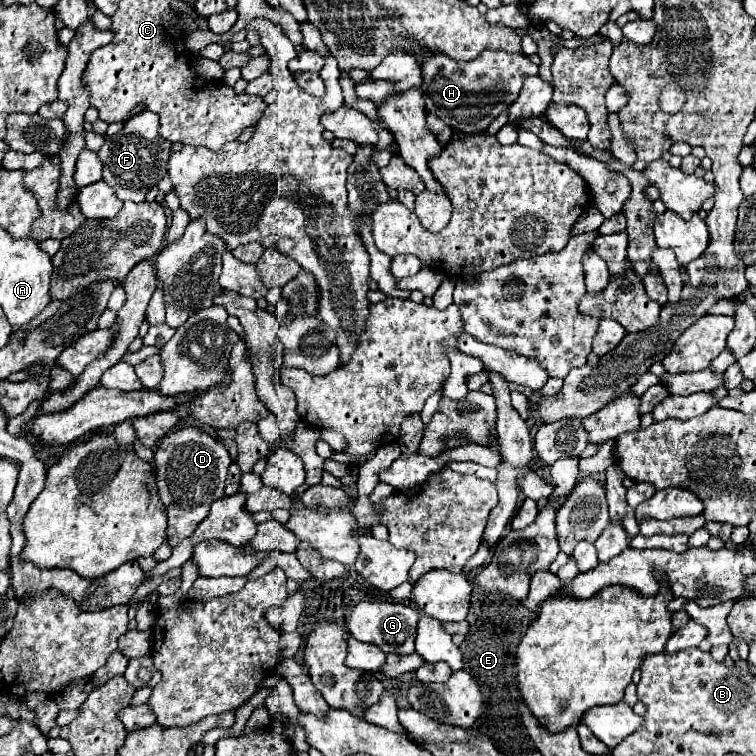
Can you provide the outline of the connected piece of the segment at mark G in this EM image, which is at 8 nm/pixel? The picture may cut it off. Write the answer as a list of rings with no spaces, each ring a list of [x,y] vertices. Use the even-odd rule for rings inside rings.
[[[363,601],[353,607],[349,617],[349,633],[363,641],[373,643],[383,653],[395,655],[411,655],[415,653],[415,629],[419,623],[419,611],[415,607],[407,607],[401,603],[387,603],[387,601]]]

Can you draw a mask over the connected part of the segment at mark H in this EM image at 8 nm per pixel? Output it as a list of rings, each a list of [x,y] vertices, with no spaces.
[[[487,51],[481,53],[475,61],[453,61],[443,53],[437,53],[435,57],[427,57],[425,65],[421,67],[423,71],[423,99],[425,99],[425,111],[435,113],[441,117],[451,129],[461,131],[461,133],[483,133],[493,119],[497,119],[519,95],[519,89],[523,87],[523,77],[525,75],[537,75],[539,67],[531,63],[529,57],[521,53],[505,53],[505,51]]]

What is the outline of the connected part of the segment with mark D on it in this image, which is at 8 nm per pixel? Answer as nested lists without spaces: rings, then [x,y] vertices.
[[[185,427],[165,435],[155,451],[155,471],[159,499],[169,517],[167,545],[175,547],[181,539],[191,537],[195,527],[209,515],[209,505],[225,493],[225,477],[231,465],[227,447],[197,427]]]

